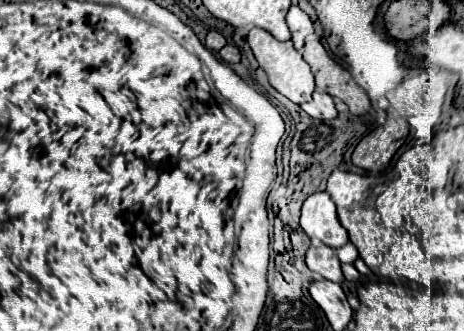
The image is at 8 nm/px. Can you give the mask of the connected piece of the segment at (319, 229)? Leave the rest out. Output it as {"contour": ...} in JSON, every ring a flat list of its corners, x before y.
{"contour":[[326,191,312,193,304,201,300,227,306,231,308,237,316,237,332,249,338,249,350,241,346,229,336,217,336,205]]}

